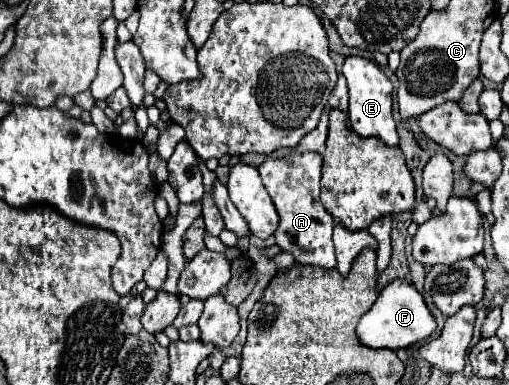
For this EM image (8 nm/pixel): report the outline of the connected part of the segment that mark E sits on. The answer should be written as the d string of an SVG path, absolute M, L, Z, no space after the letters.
M348 56L344 60L342 74L348 80L348 94L350 94L350 124L360 136L376 136L388 146L398 146L398 134L392 118L392 82L380 70L380 66L362 56Z

